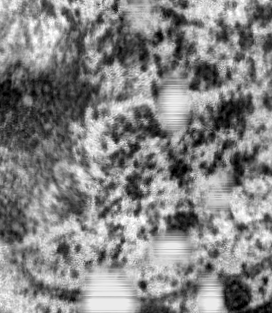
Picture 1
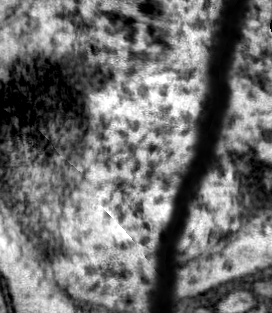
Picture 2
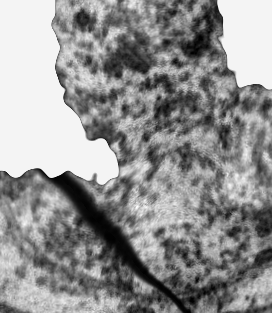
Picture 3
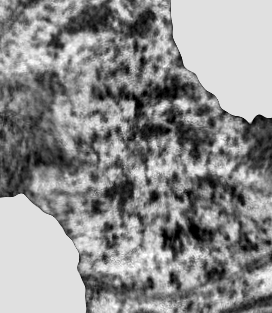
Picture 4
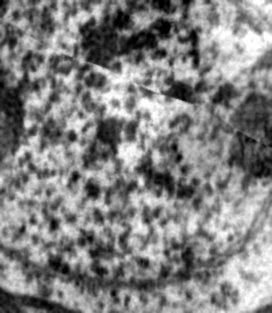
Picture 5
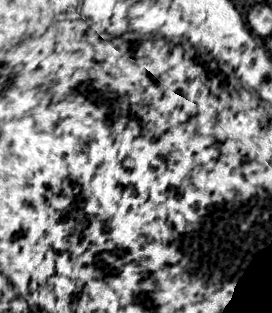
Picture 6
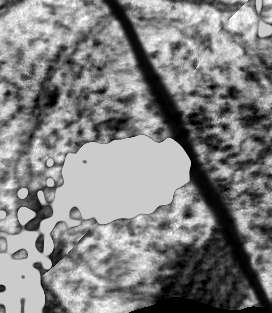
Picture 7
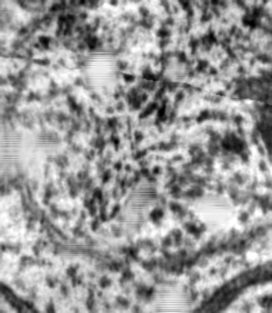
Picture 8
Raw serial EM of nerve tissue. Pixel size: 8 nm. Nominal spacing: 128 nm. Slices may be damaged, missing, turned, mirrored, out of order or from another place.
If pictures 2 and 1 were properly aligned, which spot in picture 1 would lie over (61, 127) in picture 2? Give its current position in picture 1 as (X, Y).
(42, 135)

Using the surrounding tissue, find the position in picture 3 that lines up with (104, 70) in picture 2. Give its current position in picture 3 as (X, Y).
(94, 90)

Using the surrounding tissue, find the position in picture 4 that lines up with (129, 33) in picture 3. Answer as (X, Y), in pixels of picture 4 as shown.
(130, 14)

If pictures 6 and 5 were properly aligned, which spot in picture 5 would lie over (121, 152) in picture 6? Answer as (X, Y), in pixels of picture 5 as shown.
(122, 139)

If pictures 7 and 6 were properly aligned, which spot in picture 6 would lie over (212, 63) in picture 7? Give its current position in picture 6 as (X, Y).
(6, 192)

